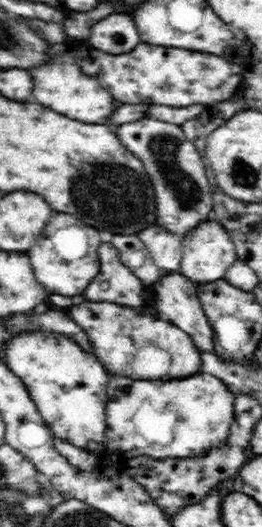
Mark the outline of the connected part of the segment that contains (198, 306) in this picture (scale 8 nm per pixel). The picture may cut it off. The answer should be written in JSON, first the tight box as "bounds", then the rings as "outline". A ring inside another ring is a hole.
{"bounds":[151,273,219,357],"outline":[[[166,273],[157,284],[152,286],[154,288],[155,300],[151,305],[154,306],[157,312],[163,314],[179,328],[189,333],[202,352],[219,357],[215,329],[207,318],[200,300],[197,298],[196,283],[181,273]]]}

